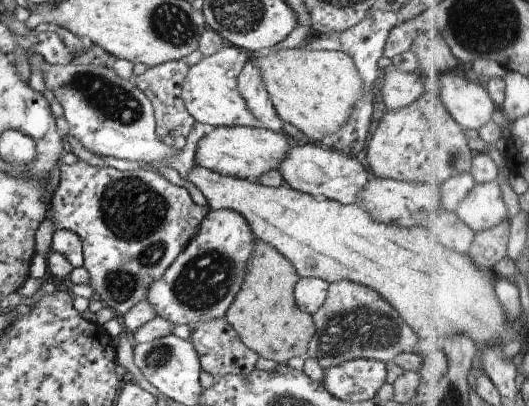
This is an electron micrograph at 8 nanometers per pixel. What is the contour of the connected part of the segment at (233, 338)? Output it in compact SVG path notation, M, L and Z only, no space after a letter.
M225 317L195 325L190 341L199 355L202 371L211 374L214 380L228 374L249 376L249 373L256 369L257 353L239 340L235 329L226 321Z

